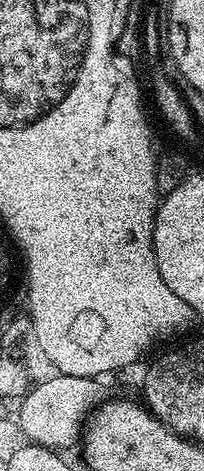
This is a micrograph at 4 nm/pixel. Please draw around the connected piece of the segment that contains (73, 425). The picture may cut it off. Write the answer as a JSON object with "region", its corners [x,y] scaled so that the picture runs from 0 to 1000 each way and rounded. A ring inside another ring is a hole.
{"region":[[[294,798],[260,805],[260,811],[206,815],[176,828],[127,862],[118,862],[118,883],[88,894],[88,909],[103,909],[132,936],[172,941],[211,951],[260,955],[319,955],[397,936],[407,911],[436,879],[505,856],[505,815],[475,800],[407,798],[348,800]]]}

